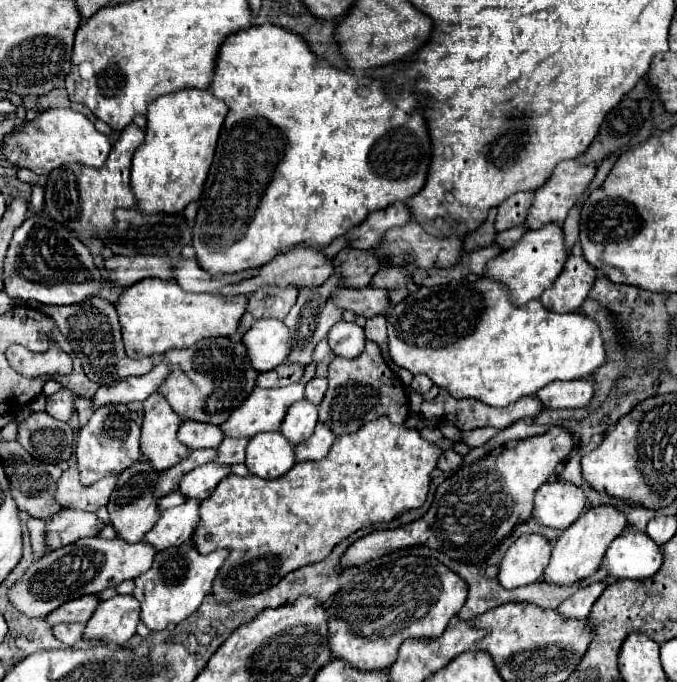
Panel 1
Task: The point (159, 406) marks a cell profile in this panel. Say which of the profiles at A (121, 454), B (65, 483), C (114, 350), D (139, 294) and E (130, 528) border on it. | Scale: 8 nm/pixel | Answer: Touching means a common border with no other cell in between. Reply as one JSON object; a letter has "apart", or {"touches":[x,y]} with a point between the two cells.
{"A":{"touches":[139,442]},"B":"apart","C":"apart","D":"apart","E":{"touches":[151,464]}}

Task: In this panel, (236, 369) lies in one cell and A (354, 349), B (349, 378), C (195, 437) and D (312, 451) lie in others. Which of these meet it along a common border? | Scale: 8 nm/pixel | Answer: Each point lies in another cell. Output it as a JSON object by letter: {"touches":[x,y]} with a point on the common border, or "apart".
{"A":"apart","B":"apart","C":{"touches":[200,422]},"D":"apart"}

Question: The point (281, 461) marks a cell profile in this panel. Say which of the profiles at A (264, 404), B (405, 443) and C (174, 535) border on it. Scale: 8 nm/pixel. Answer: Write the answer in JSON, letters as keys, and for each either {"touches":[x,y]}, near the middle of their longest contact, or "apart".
{"A":{"touches":[263,431]},"B":{"touches":[273,478]},"C":"apart"}

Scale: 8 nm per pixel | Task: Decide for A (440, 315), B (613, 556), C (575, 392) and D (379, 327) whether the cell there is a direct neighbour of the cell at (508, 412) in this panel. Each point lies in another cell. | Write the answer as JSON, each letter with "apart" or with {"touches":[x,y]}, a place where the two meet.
{"A":{"touches":[482,401]},"B":"apart","C":{"touches":[539,400]},"D":"apart"}

